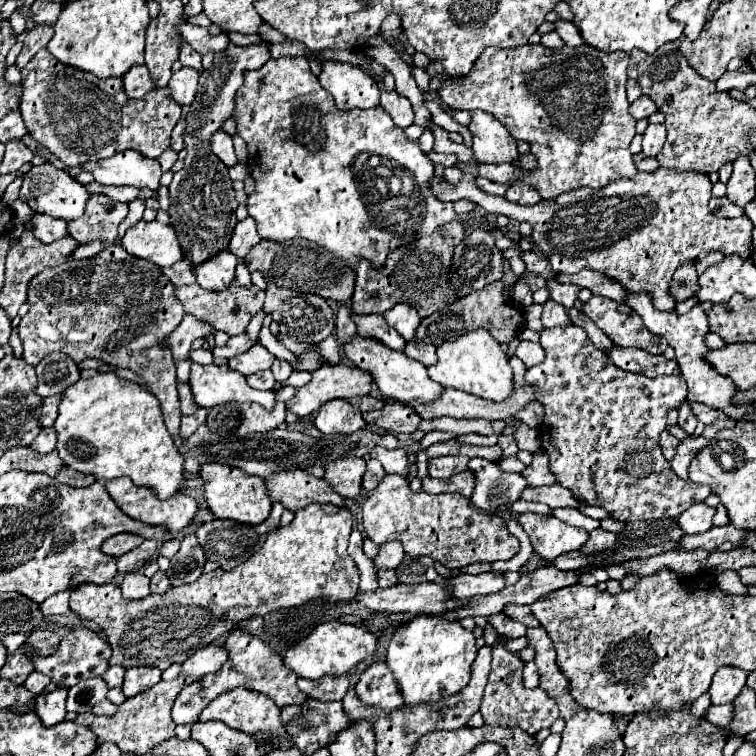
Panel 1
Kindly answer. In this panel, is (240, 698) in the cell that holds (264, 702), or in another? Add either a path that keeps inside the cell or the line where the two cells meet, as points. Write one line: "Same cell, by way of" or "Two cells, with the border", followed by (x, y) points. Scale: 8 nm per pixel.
Same cell, by way of (252, 704)

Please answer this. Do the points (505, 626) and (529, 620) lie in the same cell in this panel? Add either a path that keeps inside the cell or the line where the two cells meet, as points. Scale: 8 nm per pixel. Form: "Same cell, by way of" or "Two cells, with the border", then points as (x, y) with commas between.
Two cells, with the border (504, 611), (506, 616), (527, 626), (527, 628)

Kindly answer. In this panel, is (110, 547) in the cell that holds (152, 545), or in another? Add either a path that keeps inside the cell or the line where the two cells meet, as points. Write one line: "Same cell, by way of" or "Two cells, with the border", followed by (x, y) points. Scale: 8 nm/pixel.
Two cells, with the border (116, 559), (122, 556), (122, 554), (127, 554), (138, 548), (145, 539)

